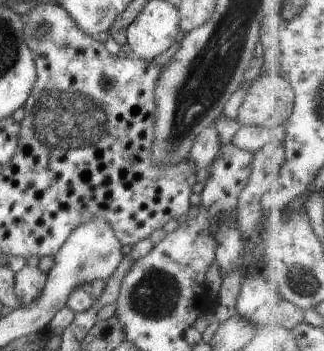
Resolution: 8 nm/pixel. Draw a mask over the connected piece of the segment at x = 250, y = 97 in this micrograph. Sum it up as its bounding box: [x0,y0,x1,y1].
[236,72,296,127]

